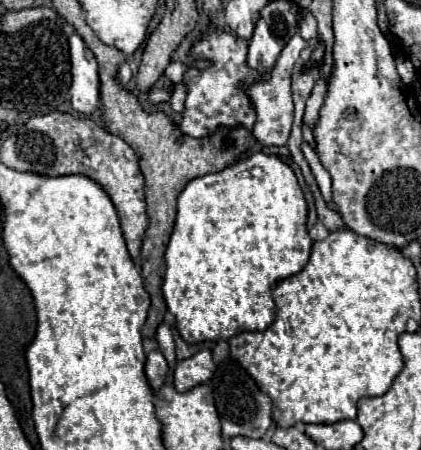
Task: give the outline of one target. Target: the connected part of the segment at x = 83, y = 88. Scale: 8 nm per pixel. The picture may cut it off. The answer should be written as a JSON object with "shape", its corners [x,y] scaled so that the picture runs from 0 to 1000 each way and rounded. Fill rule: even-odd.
{"shape":[[[176,71],[166,80],[166,133],[171,133],[171,191],[166,227],[190,253],[214,258],[238,236],[238,178],[233,147],[219,111]]]}

